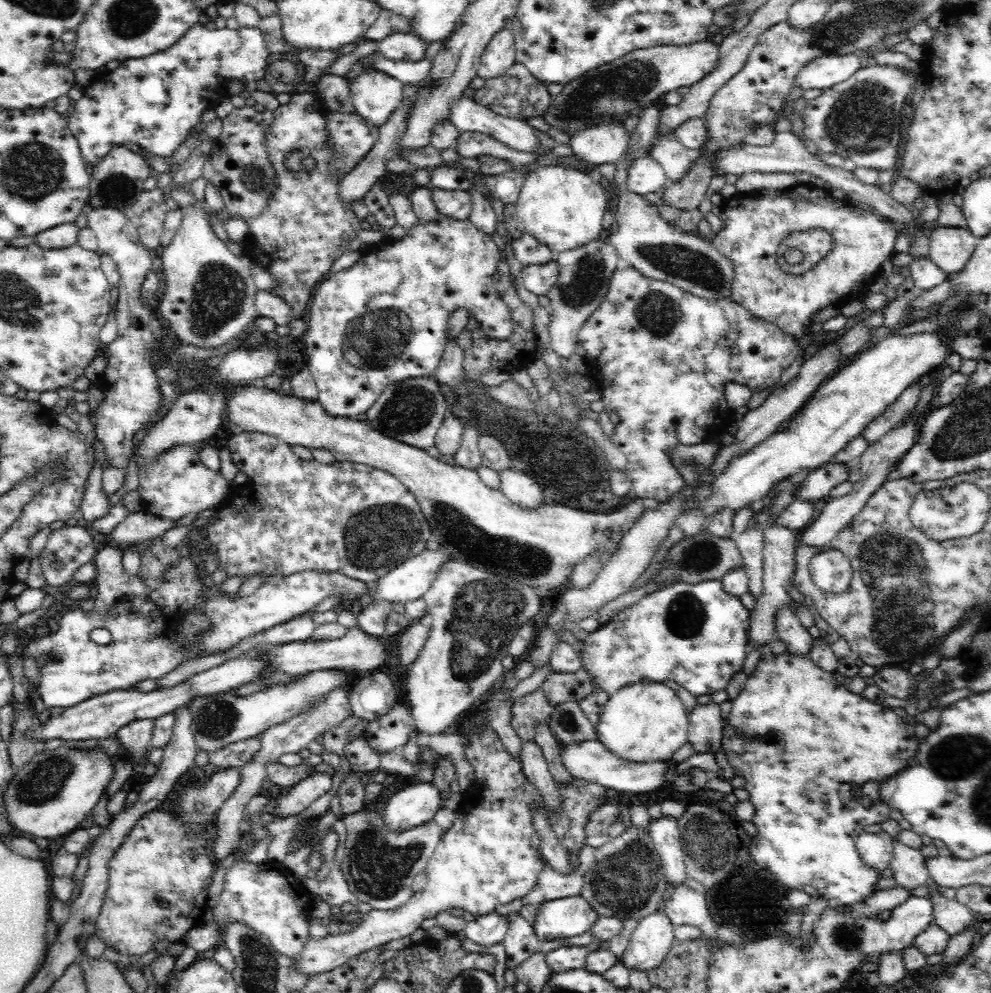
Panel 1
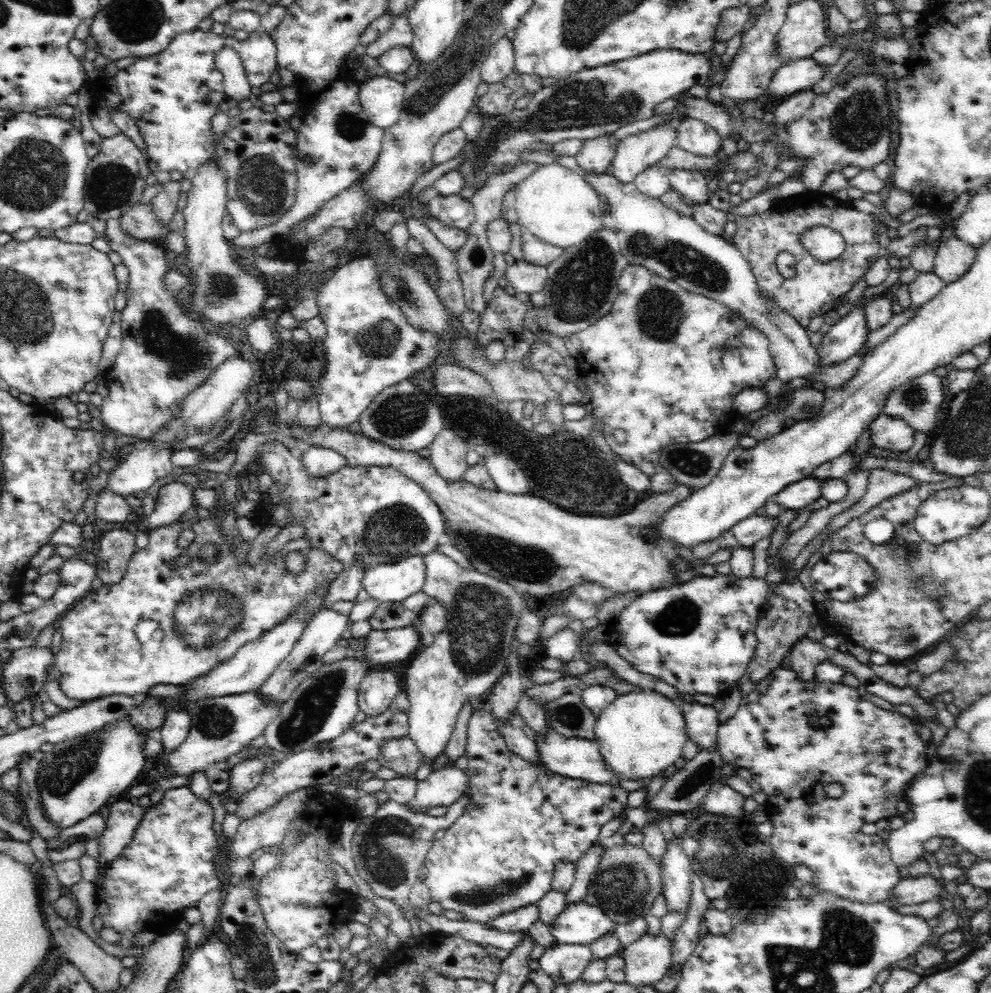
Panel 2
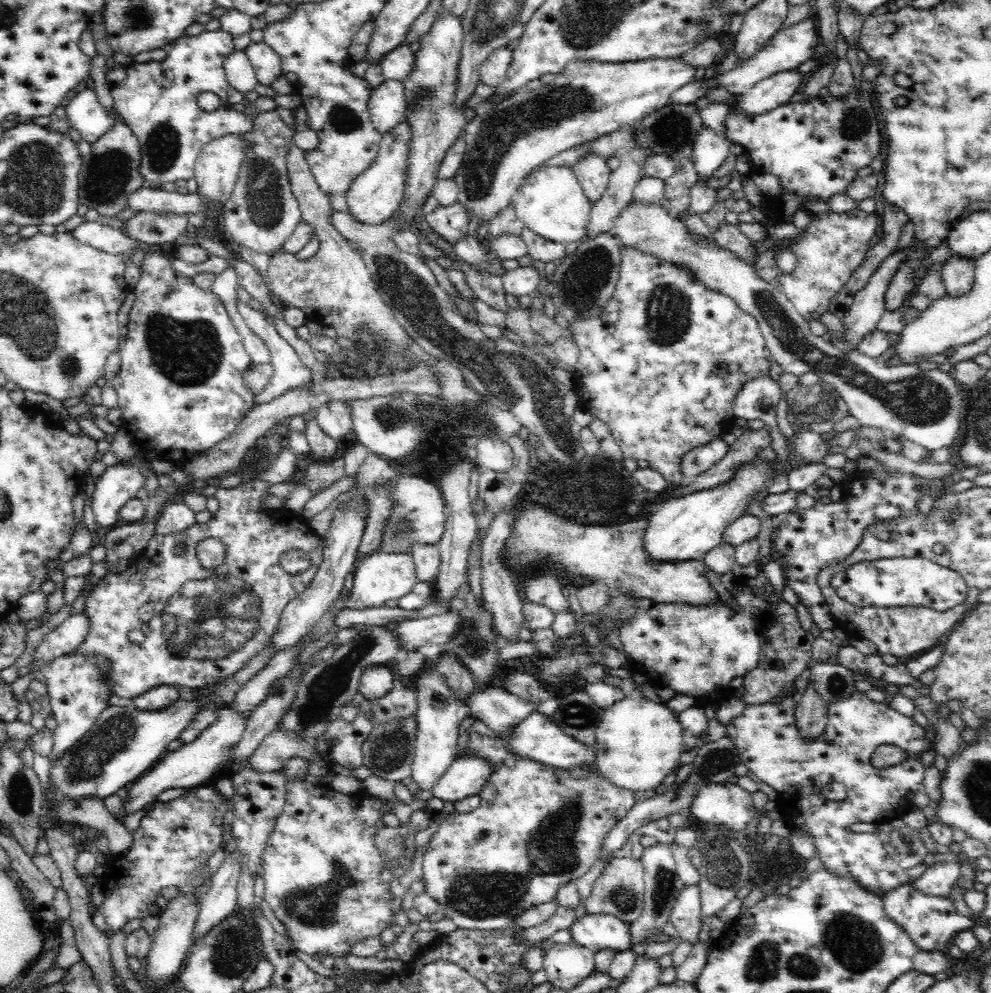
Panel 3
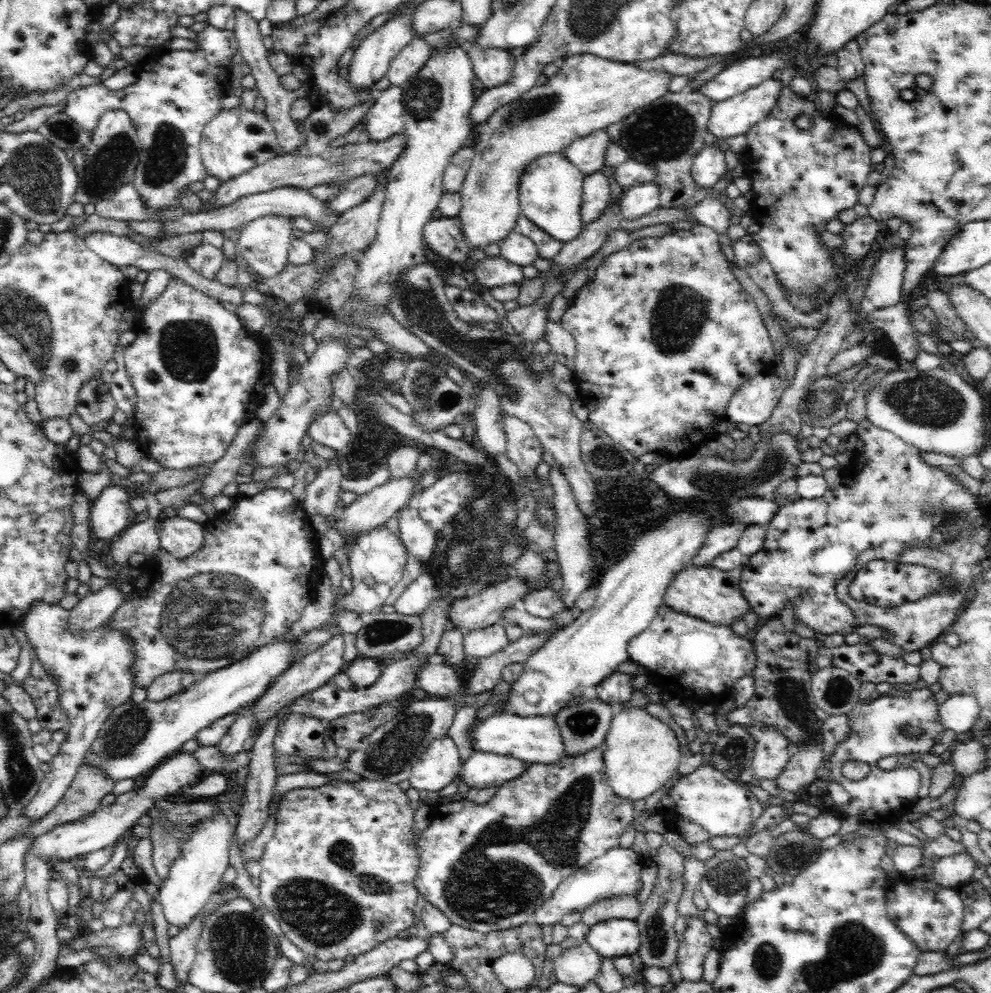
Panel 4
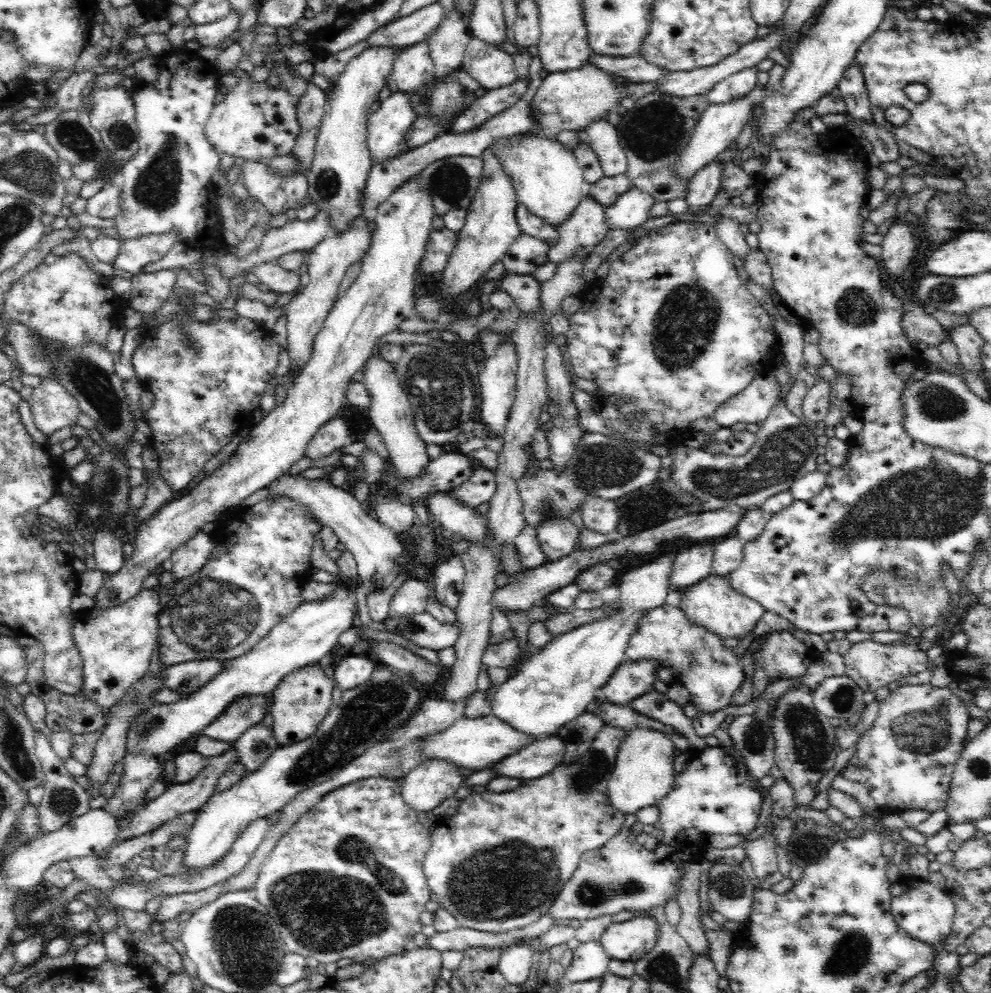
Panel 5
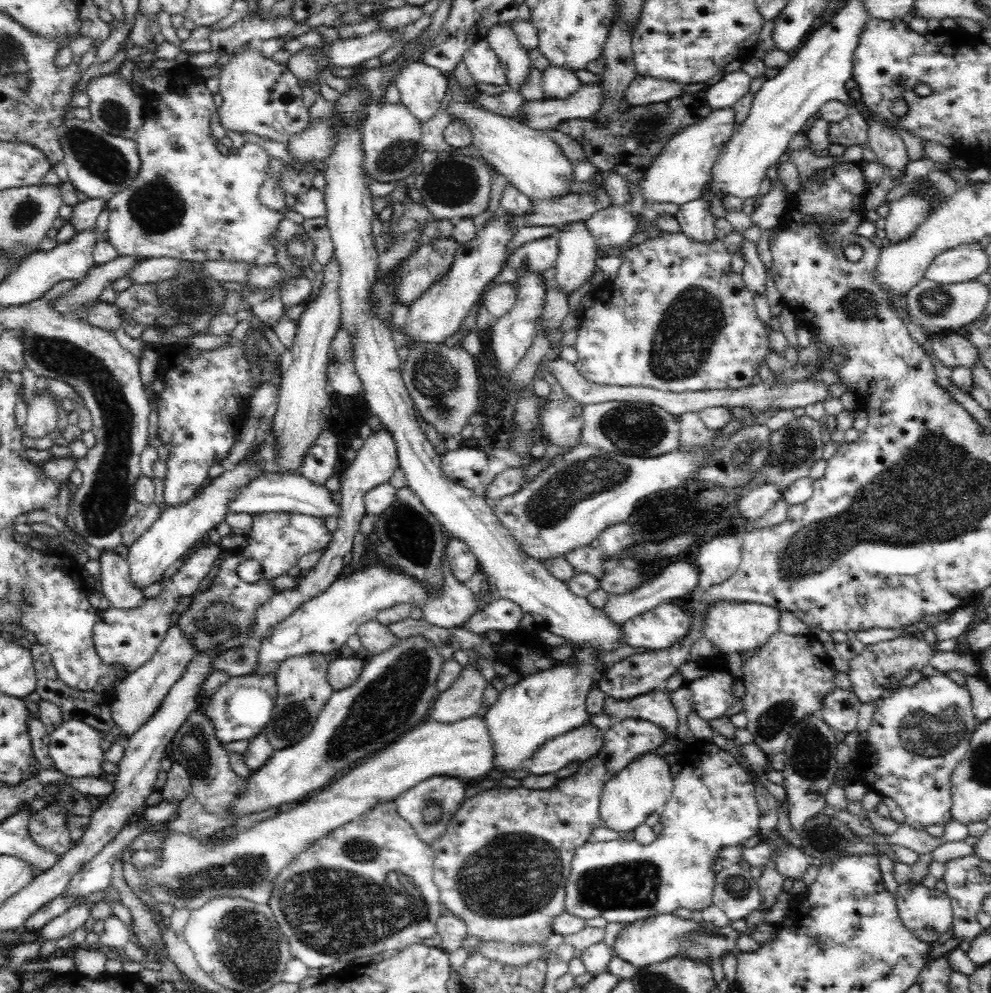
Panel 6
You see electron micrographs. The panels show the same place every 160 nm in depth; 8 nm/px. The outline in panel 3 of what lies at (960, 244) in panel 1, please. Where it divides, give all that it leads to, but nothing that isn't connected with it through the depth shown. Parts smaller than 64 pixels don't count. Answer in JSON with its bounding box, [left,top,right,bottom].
[938,255,975,296]

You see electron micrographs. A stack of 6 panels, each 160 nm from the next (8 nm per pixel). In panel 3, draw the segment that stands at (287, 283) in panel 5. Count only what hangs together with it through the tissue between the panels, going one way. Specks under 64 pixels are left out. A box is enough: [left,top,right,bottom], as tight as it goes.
[220,112,300,253]

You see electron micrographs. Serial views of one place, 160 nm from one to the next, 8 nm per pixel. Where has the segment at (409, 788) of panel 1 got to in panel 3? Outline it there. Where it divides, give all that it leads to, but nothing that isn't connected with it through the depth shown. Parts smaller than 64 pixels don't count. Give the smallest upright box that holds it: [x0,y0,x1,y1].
[432,754,493,802]

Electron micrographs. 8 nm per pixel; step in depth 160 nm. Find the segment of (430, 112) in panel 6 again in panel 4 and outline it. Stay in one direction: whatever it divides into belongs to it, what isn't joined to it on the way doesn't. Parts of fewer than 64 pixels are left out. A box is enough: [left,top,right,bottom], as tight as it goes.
[386,37,431,86]

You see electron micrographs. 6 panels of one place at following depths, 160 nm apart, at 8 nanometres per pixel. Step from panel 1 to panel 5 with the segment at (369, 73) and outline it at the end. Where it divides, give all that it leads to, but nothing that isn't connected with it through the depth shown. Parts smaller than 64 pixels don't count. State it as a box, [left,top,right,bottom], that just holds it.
[367,90,416,163]

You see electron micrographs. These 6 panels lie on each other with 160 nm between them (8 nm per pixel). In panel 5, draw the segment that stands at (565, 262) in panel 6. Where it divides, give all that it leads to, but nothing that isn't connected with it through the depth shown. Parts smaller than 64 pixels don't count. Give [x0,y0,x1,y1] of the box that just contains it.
[546,193,610,262]

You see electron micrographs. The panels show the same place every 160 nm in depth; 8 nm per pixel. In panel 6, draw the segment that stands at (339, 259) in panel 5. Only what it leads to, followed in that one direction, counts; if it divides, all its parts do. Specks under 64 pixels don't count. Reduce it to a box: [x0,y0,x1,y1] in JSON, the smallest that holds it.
[272,256,341,473]

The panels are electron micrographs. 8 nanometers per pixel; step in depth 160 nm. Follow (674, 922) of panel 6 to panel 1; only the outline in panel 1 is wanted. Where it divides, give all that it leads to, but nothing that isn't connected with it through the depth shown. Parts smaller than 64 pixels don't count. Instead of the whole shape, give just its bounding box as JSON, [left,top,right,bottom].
[530,895,599,942]

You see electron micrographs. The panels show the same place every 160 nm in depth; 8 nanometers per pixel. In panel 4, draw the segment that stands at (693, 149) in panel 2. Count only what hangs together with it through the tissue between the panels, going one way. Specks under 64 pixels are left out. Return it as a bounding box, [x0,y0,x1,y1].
[691,142,731,187]

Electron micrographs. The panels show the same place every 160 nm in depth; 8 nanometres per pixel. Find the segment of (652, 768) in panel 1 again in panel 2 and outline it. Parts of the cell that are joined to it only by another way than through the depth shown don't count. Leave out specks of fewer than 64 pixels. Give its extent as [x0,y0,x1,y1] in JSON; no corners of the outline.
[537,729,623,784]

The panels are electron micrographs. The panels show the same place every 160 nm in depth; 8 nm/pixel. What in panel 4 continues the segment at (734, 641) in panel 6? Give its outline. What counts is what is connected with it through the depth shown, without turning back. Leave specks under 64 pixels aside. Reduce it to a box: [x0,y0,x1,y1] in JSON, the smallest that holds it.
[663,563,750,627]

